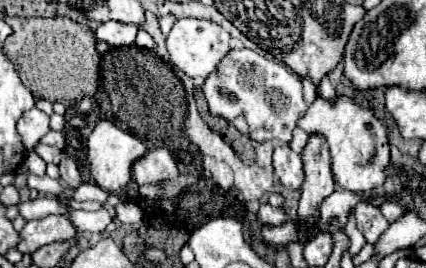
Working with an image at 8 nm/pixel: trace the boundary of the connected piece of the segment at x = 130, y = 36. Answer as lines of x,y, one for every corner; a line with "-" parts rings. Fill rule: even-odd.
108,21
102,23
96,29
96,37
100,41
110,43
112,47
124,47
124,45
132,45
136,39
136,27
132,23
118,23
118,21

